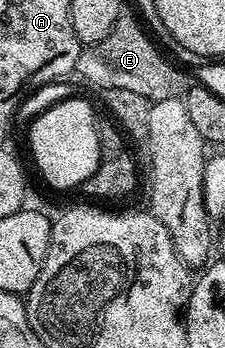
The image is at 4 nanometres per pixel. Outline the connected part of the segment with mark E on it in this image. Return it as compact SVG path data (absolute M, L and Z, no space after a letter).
M137 19L135 20L118 20L116 28L112 34L108 34L108 38L100 38L100 42L85 45L78 54L77 75L82 75L88 83L95 84L99 90L132 90L136 94L144 94L144 98L151 102L185 97L186 91L192 87L191 77L189 80L185 70L177 68L150 41L151 33Z

